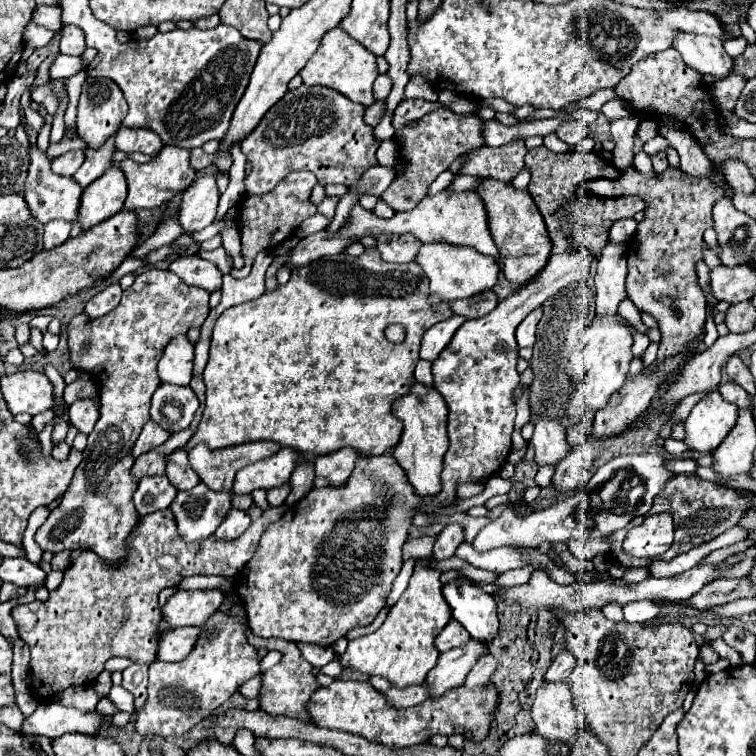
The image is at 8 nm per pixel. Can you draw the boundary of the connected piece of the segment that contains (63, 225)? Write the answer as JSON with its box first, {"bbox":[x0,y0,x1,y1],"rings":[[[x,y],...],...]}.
{"bbox":[44,221,72,249],"rings":[[[50,221],[44,227],[44,249],[54,249],[58,245],[62,245],[68,237],[70,237],[70,229],[72,225],[68,221]]]}

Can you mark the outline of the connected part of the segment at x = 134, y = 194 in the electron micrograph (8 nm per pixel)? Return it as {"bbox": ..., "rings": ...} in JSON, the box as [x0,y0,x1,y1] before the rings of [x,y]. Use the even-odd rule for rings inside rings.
{"bbox":[120,145,196,211],"rings":[[[166,145],[152,161],[148,163],[136,163],[132,159],[124,159],[120,163],[120,169],[126,175],[128,181],[128,197],[124,203],[126,211],[134,209],[156,209],[168,203],[174,195],[188,189],[188,185],[194,181],[196,171],[190,167],[190,151],[178,149],[174,145]]]}

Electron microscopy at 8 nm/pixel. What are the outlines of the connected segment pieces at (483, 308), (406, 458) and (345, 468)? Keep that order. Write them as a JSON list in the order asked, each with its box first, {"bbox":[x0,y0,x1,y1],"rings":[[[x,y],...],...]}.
[{"bbox":[450,291,498,319],"rings":[[[494,291],[490,293],[480,293],[468,299],[460,299],[460,301],[452,301],[450,307],[456,315],[462,315],[466,319],[476,319],[482,317],[486,313],[490,313],[494,307],[498,305],[498,297]]]},{"bbox":[392,383,448,497],"rings":[[[414,383],[412,391],[394,403],[392,411],[404,423],[404,433],[394,449],[394,459],[398,461],[398,465],[402,465],[414,493],[418,493],[420,497],[430,497],[442,491],[440,485],[442,459],[448,451],[448,433],[446,433],[448,407],[442,401],[442,395],[434,387]]]},{"bbox":[314,447,360,485],"rings":[[[342,447],[334,453],[318,455],[314,461],[316,475],[330,479],[334,485],[346,483],[358,457],[360,457],[360,453],[354,447]]]}]

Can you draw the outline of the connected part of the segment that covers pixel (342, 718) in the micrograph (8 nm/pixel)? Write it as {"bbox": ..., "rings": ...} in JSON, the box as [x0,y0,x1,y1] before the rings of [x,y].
{"bbox":[308,681,498,747],"rings":[[[334,681],[328,687],[320,687],[314,695],[312,701],[308,703],[310,715],[318,727],[324,729],[336,729],[336,731],[346,731],[354,733],[360,737],[366,737],[368,741],[382,743],[388,747],[412,747],[428,741],[432,735],[464,735],[470,737],[472,741],[484,741],[486,739],[486,729],[490,729],[490,721],[494,721],[494,709],[498,705],[498,691],[492,685],[476,687],[476,689],[466,689],[464,685],[458,689],[452,689],[446,693],[446,697],[438,697],[438,701],[424,701],[422,705],[414,705],[410,709],[396,709],[386,701],[386,695],[378,693],[370,681]]]}

